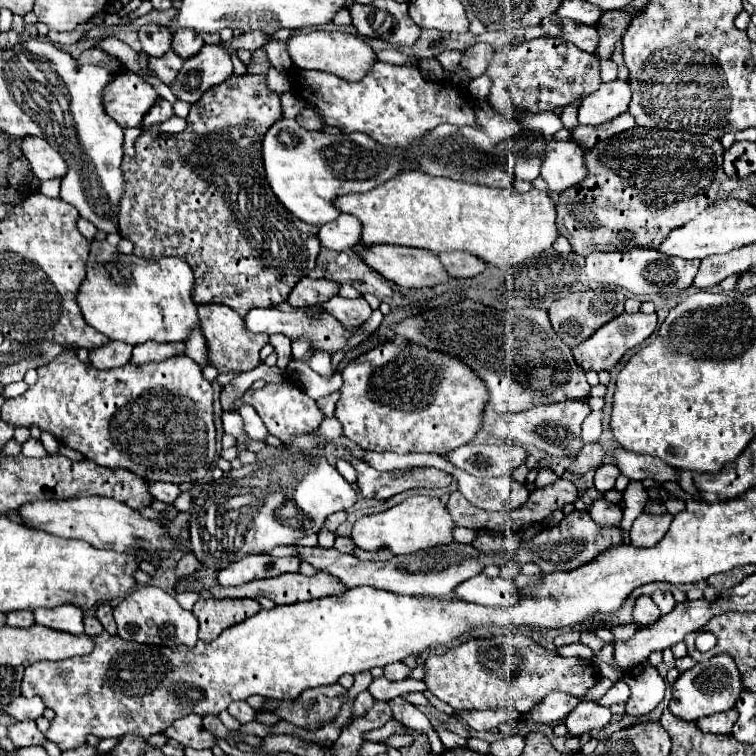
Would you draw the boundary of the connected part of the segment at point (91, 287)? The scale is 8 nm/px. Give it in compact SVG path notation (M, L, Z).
M106 240L90 242L90 256L86 266L86 280L78 290L78 306L84 314L84 320L94 326L98 332L108 336L110 340L122 340L132 346L144 344L148 340L154 342L184 342L192 328L198 328L198 312L192 302L192 286L194 276L190 266L182 262L182 258L162 258L162 260L142 260L134 254L120 254Z

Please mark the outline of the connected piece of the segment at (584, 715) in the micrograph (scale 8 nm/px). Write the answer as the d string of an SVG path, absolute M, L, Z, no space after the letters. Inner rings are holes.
M584 700L566 716L566 726L570 734L582 736L584 732L600 730L610 722L610 718L612 718L612 712L608 708L600 706L594 700Z

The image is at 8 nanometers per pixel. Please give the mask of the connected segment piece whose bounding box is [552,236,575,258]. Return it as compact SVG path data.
M558 238L558 240L555 240L554 244L552 245L552 248L560 254L560 256L564 256L566 258L571 258L575 255L575 252L573 251L572 247L570 246L568 240L566 238Z

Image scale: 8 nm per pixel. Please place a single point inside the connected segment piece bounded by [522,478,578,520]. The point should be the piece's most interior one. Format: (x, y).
(550, 498)

